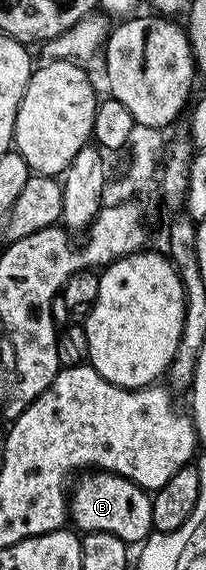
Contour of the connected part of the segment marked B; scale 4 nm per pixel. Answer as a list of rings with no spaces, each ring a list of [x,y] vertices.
[[[101,471],[83,472],[73,482],[68,493],[68,517],[72,525],[74,521],[73,528],[83,534],[107,533],[127,543],[145,541],[154,527],[151,494],[120,475]]]

